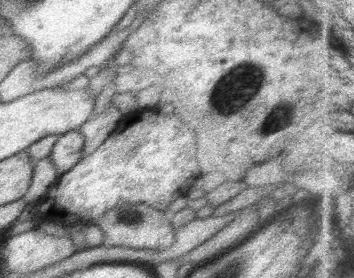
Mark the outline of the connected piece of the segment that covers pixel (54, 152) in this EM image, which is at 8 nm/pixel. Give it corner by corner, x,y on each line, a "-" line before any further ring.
72,130
59,135
56,142
53,142
49,152
49,160
54,164
56,173
62,174
75,166
81,157
83,147
83,136
77,131

